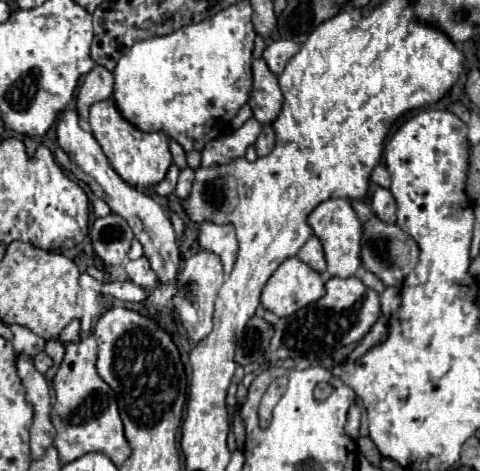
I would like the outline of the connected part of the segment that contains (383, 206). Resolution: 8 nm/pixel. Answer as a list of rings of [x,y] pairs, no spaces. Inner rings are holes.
[[[377,187],[373,193],[373,201],[371,201],[373,213],[385,221],[385,223],[395,223],[395,199],[391,195],[389,189]]]

